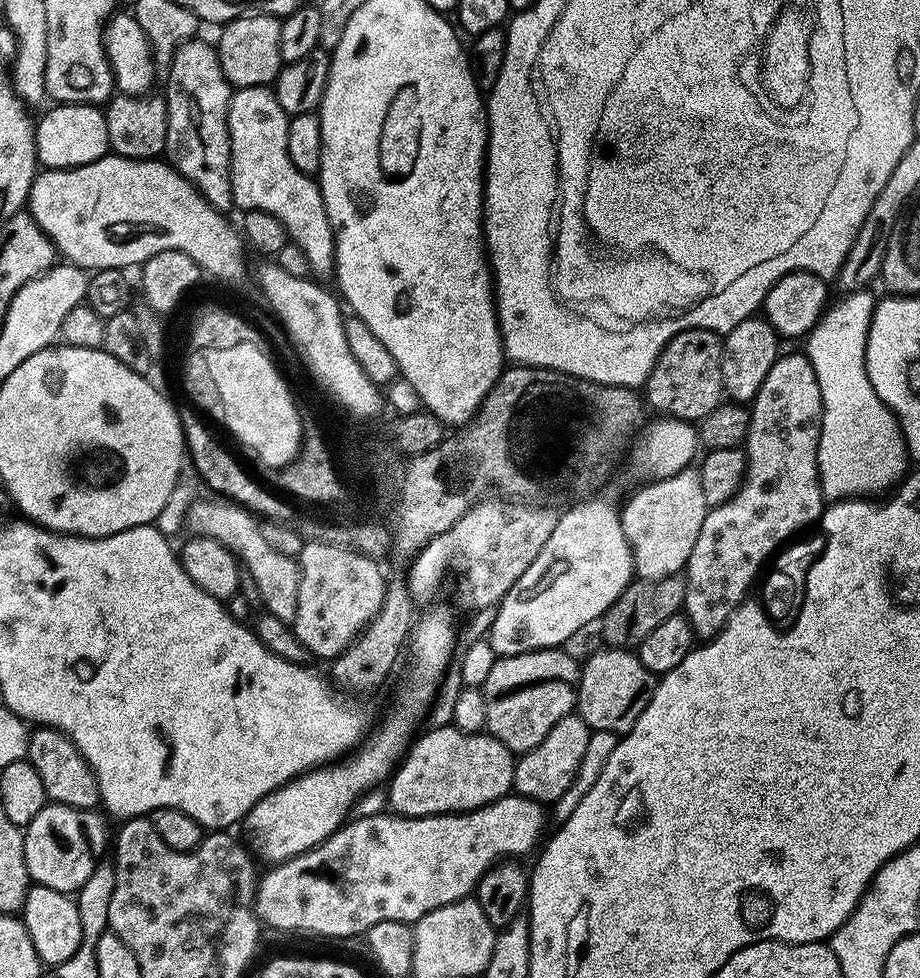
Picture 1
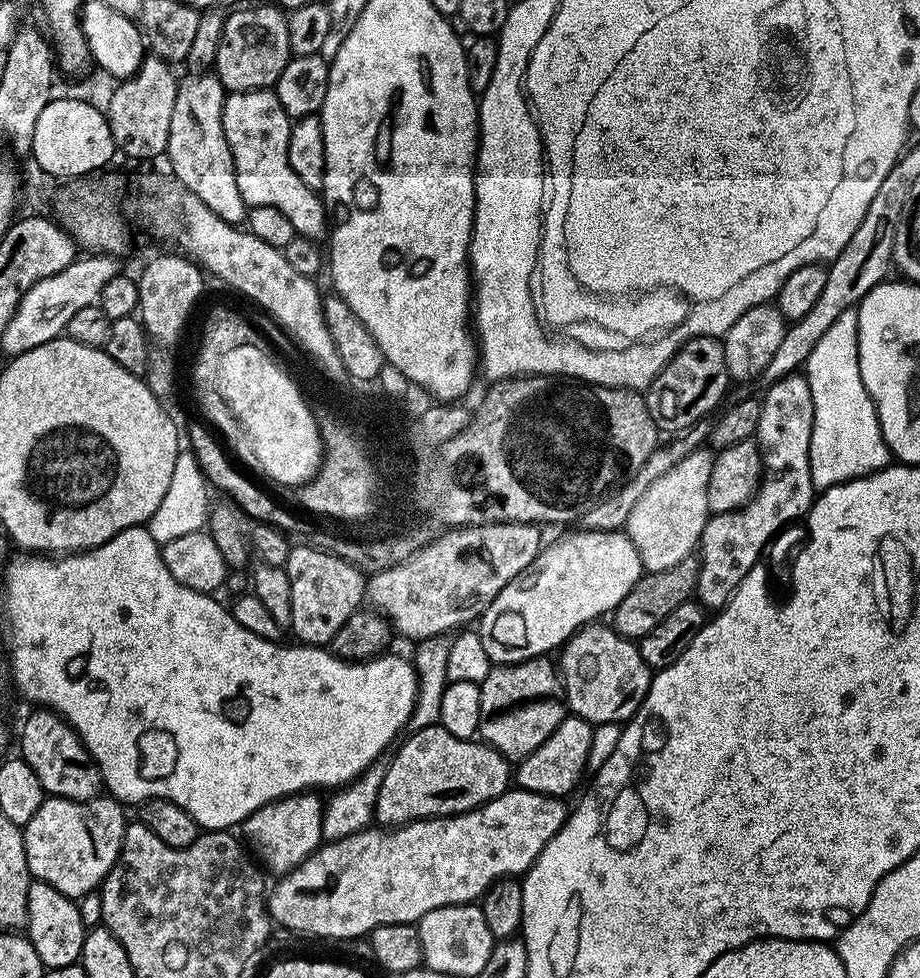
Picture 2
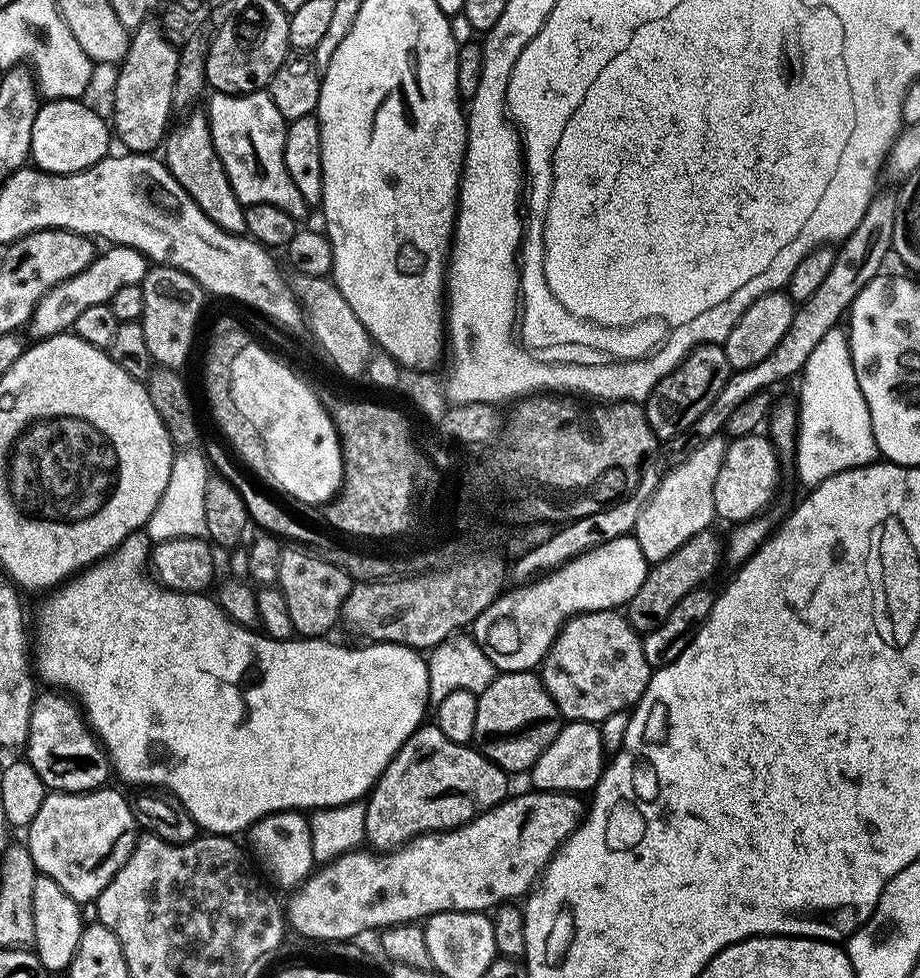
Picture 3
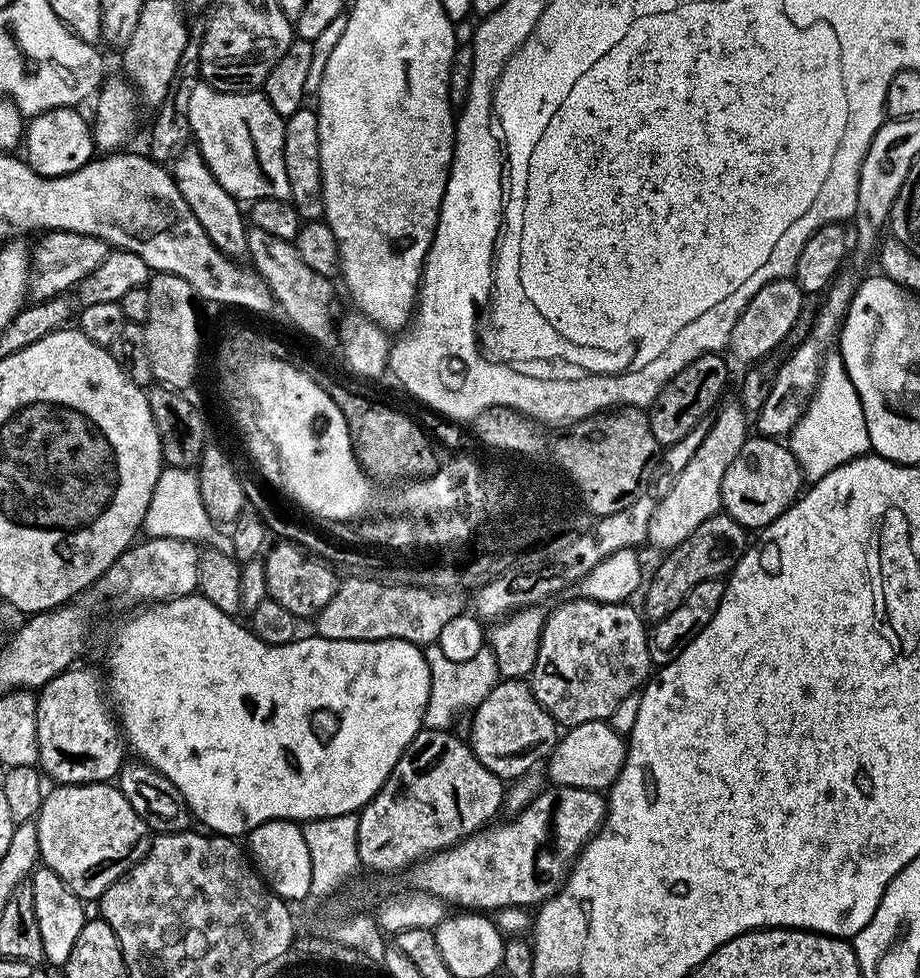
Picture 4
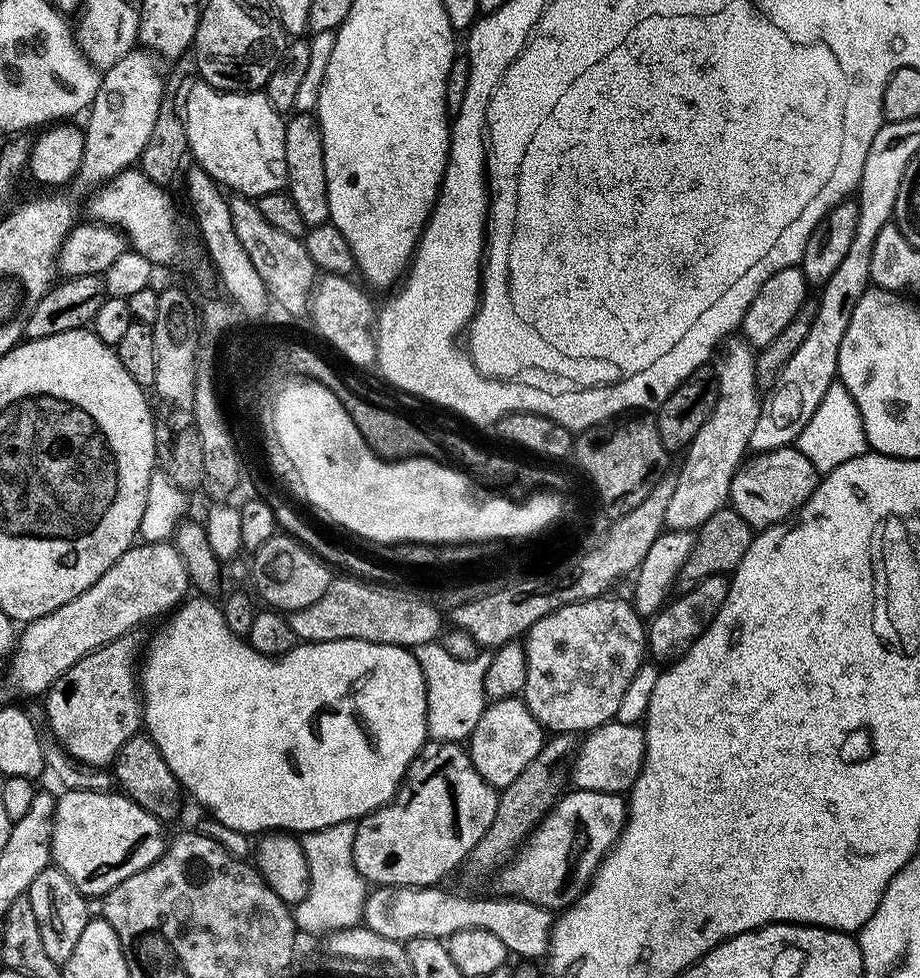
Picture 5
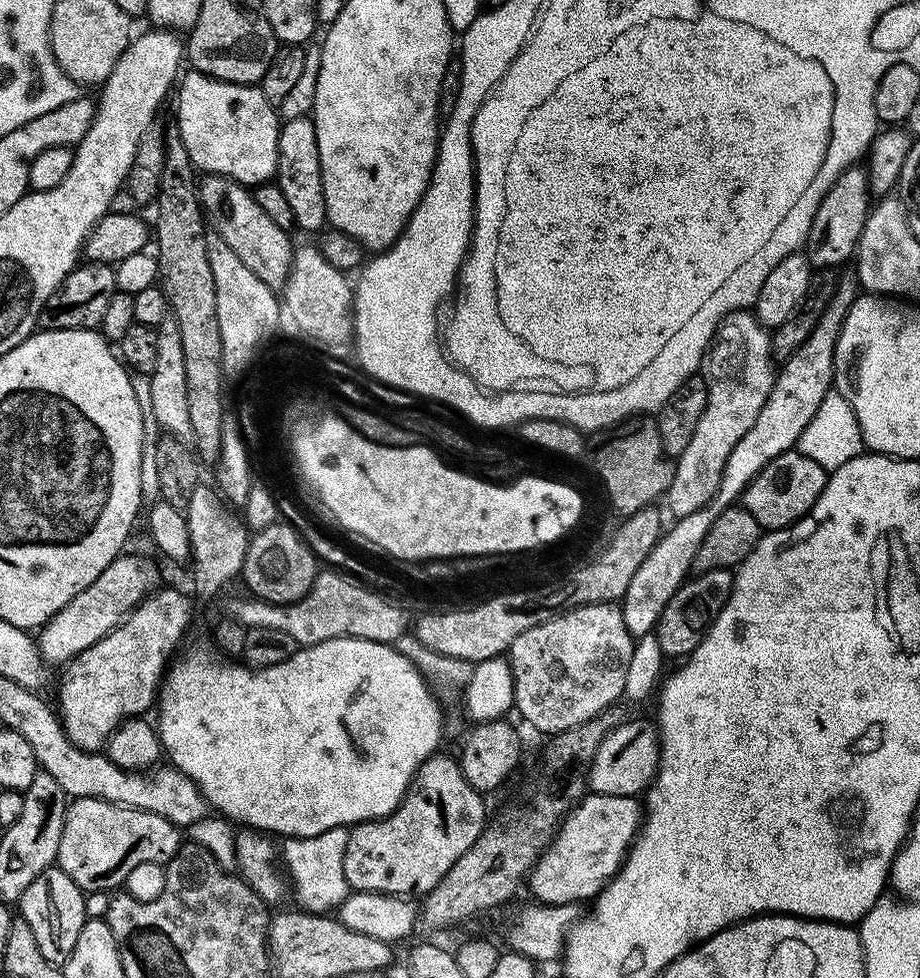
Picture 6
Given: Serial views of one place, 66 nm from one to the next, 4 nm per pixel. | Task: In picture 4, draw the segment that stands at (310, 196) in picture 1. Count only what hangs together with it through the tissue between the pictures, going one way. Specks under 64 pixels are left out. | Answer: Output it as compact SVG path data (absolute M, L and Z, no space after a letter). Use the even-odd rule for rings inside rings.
M203 82L193 83L192 93L186 96L186 109L192 127L192 135L200 152L206 158L212 173L222 182L222 186L237 201L251 202L258 198L291 197L290 178L286 178L286 158L284 157L284 121L270 106L263 91L219 92Z

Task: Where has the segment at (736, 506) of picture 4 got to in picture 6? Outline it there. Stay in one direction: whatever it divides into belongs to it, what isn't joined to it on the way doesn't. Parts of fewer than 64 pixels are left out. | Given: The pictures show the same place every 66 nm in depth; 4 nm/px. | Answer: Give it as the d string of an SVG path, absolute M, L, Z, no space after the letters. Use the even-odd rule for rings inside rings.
M799 450L778 454L746 486L742 507L760 523L764 530L788 530L792 523L803 521L811 513L814 502L822 494L829 473L814 458L806 458Z

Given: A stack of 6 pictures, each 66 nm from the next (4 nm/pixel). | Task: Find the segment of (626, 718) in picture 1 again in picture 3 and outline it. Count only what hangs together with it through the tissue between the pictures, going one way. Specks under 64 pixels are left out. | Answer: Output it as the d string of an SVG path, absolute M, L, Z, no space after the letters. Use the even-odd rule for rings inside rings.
M609 610L582 612L566 620L545 654L538 675L565 721L585 720L599 725L610 714L635 708L653 671L644 657L641 633L632 627L623 611Z

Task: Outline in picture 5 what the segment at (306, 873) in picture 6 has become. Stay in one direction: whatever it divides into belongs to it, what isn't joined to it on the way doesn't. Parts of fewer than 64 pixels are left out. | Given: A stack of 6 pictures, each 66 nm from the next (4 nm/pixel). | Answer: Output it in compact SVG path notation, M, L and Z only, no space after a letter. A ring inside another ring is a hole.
M348 821L301 835L298 843L307 864L308 888L306 898L292 910L293 920L299 931L324 934L342 928L357 927L361 923L368 886L353 863L355 828L355 823Z

